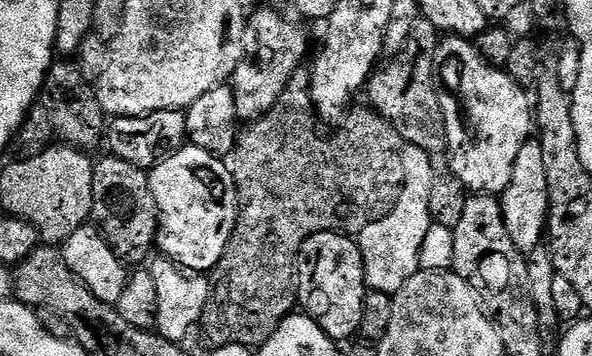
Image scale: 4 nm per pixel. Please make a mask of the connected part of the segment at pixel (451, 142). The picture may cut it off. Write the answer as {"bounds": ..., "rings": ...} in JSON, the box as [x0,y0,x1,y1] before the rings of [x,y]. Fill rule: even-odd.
{"bounds":[434,35,536,196],"rings":[[[450,35],[439,42],[434,54],[434,66],[438,89],[440,109],[446,122],[446,153],[450,161],[450,174],[461,181],[470,193],[501,196],[512,181],[512,165],[520,149],[532,138],[532,128],[536,119],[532,114],[532,99],[527,88],[522,87],[505,70],[493,67],[474,47],[469,38]]]}

